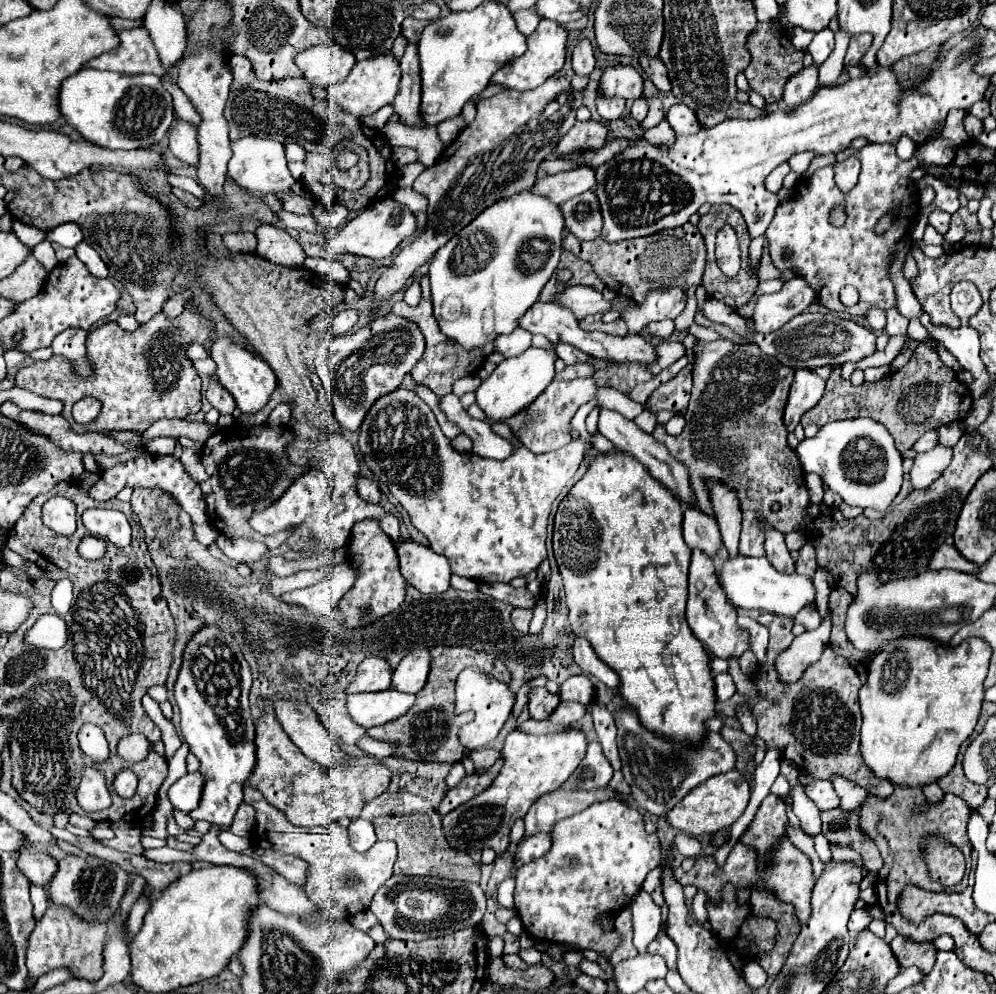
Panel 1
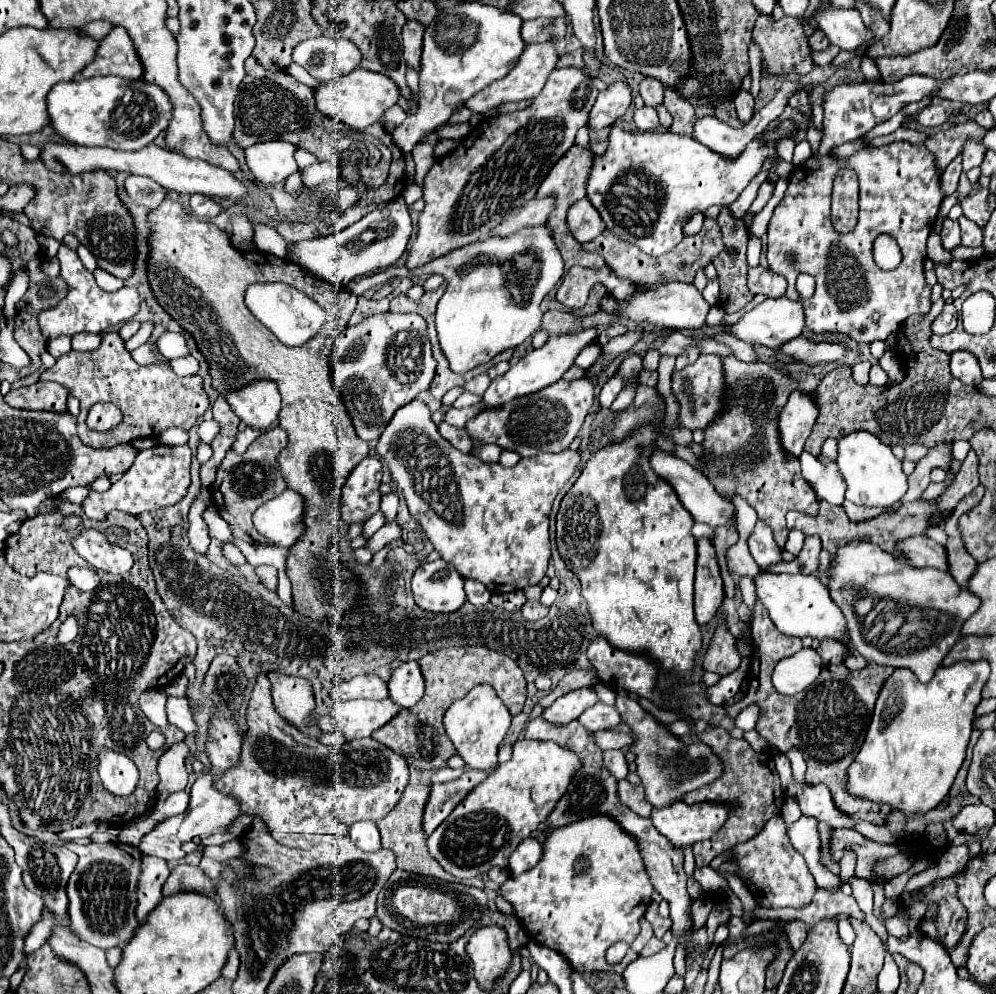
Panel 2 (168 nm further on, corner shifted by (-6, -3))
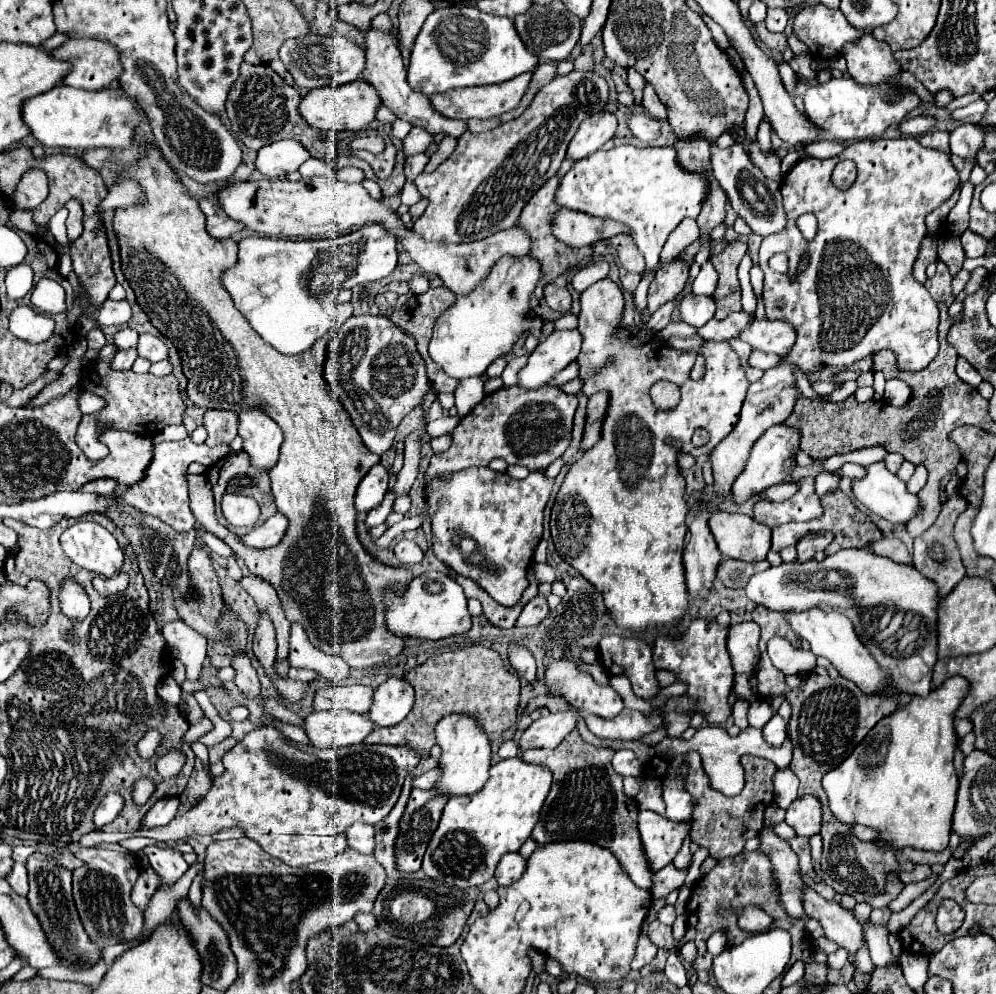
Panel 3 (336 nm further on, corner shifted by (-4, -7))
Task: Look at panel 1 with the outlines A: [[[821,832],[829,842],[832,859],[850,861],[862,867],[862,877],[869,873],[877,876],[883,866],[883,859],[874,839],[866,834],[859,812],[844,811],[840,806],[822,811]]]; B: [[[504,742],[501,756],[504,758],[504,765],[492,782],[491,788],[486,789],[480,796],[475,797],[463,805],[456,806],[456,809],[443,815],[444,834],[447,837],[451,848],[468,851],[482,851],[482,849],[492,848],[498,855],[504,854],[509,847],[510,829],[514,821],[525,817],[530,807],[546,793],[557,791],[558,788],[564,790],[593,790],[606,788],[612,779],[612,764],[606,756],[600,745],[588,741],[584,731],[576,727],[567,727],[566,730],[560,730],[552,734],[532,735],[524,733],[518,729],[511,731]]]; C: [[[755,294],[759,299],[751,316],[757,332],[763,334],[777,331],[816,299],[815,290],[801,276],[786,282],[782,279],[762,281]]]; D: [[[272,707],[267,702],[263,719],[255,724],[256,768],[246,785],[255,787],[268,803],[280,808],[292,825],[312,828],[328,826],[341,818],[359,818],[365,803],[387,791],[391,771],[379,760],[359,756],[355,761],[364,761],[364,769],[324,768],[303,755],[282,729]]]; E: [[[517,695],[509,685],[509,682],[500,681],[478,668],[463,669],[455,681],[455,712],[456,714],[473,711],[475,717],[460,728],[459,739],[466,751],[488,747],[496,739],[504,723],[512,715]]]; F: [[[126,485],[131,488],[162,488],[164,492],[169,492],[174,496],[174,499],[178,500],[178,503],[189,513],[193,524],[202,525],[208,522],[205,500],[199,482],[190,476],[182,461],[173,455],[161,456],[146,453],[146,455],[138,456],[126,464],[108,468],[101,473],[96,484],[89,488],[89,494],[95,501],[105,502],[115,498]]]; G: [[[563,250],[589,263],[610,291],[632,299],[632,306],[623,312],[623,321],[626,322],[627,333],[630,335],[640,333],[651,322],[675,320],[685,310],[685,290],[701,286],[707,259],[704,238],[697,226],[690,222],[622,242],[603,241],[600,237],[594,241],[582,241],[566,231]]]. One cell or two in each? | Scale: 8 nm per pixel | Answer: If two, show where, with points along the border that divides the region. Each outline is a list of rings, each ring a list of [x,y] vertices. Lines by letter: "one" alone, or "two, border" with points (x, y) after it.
A: two, border (829, 844), (848, 844), (860, 855), (865, 868), (869, 872)
B: two, border (589, 743), (579, 763), (559, 787)
C: two, border (785, 282), (779, 290), (759, 296)
D: one
E: one
F: one
G: two, border (684, 290), (677, 286), (670, 289), (654, 289), (645, 297), (642, 304), (633, 302)

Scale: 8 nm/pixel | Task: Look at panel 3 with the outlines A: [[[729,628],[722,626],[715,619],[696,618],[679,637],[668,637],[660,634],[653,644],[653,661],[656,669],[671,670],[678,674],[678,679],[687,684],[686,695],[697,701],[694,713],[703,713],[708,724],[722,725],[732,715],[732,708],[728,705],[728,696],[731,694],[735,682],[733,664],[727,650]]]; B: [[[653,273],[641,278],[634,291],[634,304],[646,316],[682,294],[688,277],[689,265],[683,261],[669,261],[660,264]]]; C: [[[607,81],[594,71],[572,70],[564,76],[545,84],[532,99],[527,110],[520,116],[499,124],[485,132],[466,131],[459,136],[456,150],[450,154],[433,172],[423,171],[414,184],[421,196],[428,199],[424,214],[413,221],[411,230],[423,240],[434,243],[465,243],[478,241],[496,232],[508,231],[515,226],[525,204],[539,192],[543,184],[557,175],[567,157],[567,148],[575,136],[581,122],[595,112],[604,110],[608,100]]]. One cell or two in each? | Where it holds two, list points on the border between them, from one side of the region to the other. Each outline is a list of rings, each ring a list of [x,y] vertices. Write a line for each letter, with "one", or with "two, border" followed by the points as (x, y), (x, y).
A: one
B: two, border (655, 271), (647, 288), (645, 312)
C: one

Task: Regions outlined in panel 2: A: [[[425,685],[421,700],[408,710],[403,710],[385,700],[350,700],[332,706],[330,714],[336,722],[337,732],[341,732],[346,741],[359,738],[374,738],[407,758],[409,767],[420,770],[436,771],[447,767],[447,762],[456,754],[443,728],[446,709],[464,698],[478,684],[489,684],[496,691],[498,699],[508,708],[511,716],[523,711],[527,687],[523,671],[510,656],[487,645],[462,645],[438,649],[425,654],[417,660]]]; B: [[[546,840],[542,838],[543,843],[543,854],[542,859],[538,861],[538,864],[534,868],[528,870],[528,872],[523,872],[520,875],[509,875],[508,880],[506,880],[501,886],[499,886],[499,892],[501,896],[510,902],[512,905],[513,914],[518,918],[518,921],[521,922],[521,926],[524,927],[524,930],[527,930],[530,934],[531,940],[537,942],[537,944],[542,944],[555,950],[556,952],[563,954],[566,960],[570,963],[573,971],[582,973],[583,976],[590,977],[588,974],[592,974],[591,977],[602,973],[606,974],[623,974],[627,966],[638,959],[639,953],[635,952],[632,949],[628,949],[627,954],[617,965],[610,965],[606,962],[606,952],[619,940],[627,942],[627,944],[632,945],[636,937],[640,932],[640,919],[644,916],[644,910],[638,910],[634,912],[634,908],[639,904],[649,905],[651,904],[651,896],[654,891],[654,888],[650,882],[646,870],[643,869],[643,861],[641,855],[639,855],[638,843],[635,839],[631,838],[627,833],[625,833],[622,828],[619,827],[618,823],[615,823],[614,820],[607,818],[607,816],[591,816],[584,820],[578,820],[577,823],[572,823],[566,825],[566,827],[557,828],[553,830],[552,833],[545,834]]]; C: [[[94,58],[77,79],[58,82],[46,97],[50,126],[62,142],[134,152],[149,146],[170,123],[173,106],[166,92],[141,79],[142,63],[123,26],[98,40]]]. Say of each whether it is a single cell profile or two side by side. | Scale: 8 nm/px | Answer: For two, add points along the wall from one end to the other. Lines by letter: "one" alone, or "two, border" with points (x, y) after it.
A: two, border (401, 709), (375, 730), (371, 736)
B: one
C: two, border (79, 76), (86, 78), (113, 74), (129, 79), (140, 79)

